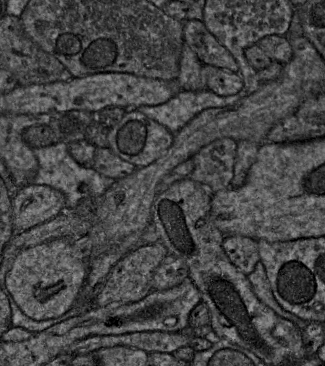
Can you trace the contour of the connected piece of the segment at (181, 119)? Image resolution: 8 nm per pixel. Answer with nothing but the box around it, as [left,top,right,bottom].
[136,89,248,135]

